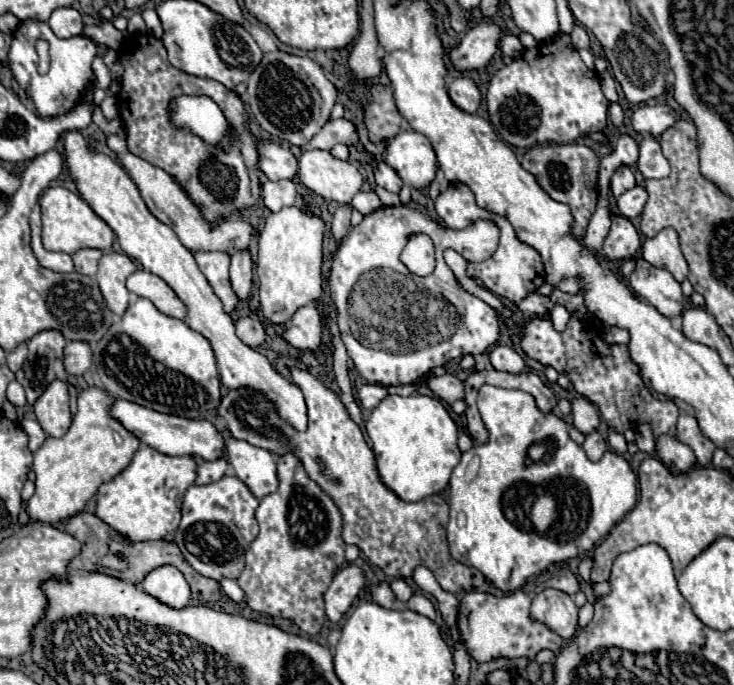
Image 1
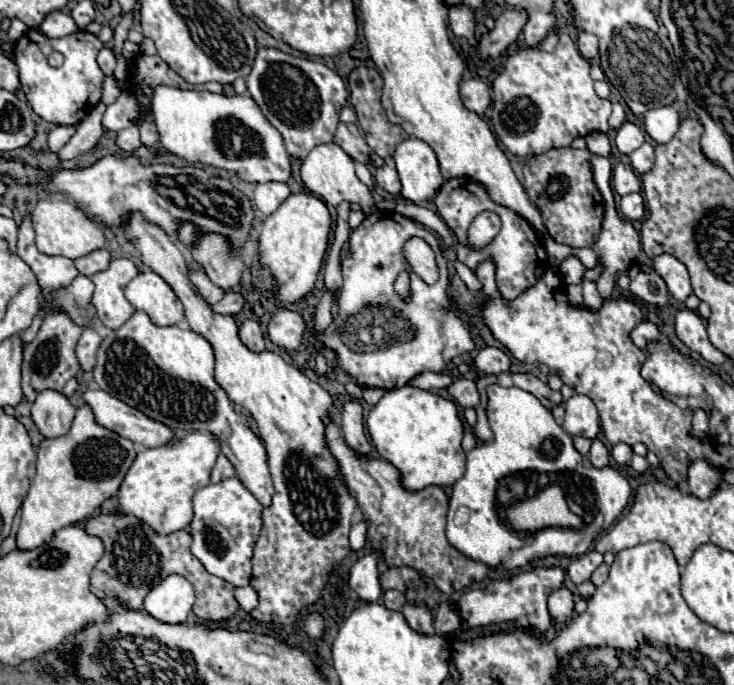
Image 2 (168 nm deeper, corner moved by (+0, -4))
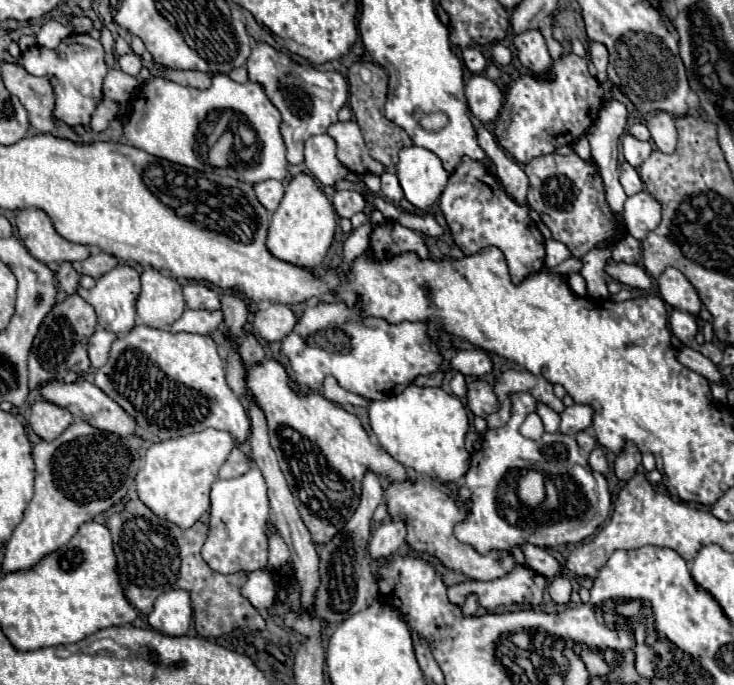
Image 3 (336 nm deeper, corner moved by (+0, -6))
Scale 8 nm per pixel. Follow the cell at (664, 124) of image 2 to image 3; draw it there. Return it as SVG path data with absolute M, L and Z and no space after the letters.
M657 111L647 119L647 129L651 131L651 139L655 141L657 149L663 153L673 153L677 145L677 131L675 131L675 119L665 113Z

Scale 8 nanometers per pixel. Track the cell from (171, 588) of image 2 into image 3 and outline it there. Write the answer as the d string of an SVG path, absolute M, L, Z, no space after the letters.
M183 589L163 593L155 601L155 609L149 613L149 625L165 635L185 635L193 619L189 593Z

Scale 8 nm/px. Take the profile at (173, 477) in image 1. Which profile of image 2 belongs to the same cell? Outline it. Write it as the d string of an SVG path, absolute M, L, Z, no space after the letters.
M199 431L163 447L139 451L115 495L117 513L137 517L157 535L169 535L187 529L193 519L191 497L197 489L209 485L209 473L217 455L219 443L213 439L213 435Z

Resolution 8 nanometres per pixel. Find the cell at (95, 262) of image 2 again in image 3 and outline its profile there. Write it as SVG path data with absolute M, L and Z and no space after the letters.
M93 253L89 255L85 261L81 263L73 263L73 269L79 273L79 275L91 275L91 277L101 277L105 275L107 271L111 271L113 267L117 267L119 261L113 257L113 255L107 255L107 253Z

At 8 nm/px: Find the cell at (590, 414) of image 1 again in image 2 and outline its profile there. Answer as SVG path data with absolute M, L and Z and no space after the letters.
M573 395L567 399L563 429L573 437L595 439L599 433L599 413L595 403L585 395Z

